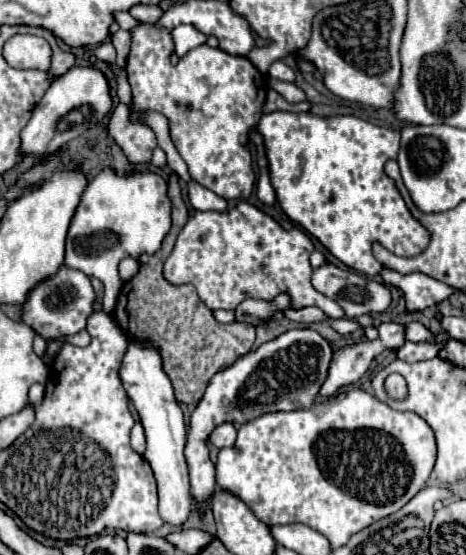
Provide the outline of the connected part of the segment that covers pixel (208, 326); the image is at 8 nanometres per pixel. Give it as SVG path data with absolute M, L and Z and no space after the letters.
M175 171L169 173L169 197L173 203L173 213L171 213L173 227L155 255L139 257L141 269L131 281L123 283L115 307L115 319L119 327L123 327L123 333L127 337L137 337L137 339L147 337L159 347L163 357L163 369L173 383L177 401L195 405L201 399L209 379L219 369L231 365L237 357L251 351L255 343L255 327L245 325L243 321L239 323L235 321L229 325L219 323L213 317L211 309L197 297L193 285L169 285L169 281L165 281L163 263L171 255L181 227L189 219L189 207L183 201L179 177Z

